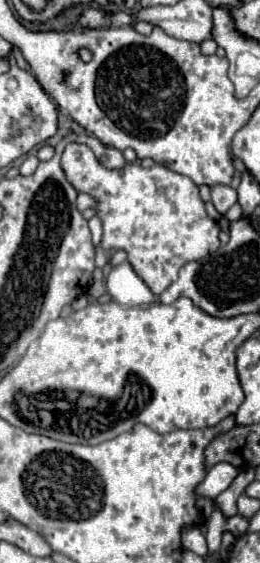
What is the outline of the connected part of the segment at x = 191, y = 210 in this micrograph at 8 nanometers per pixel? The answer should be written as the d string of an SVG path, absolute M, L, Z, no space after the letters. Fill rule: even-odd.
M79 143L65 147L61 165L65 169L69 183L77 191L89 193L99 201L97 215L103 221L101 247L105 249L105 255L111 257L117 249L125 249L129 255L127 257L129 263L137 269L141 279L149 285L149 289L155 295L161 295L177 279L181 265L185 265L187 261L207 257L209 253L219 249L219 245L221 245L219 243L219 223L205 213L205 203L199 195L199 187L189 177L175 173L175 171L167 169L165 165L155 165L151 169L143 169L137 163L127 163L123 169L109 171L97 161L97 157L93 157L93 151L87 145L79 145Z

